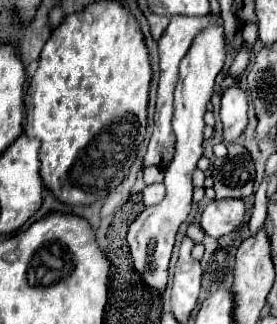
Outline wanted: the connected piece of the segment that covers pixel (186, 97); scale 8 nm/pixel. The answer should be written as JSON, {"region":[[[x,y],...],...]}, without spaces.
{"region":[[[208,27],[198,35],[198,39],[192,43],[190,51],[180,63],[180,79],[176,83],[174,91],[174,135],[176,135],[176,153],[170,165],[166,167],[166,197],[152,207],[146,207],[138,219],[128,229],[128,245],[130,255],[134,261],[134,267],[142,275],[144,283],[164,291],[166,277],[168,277],[168,261],[172,255],[174,239],[180,229],[180,225],[186,221],[190,209],[192,209],[192,173],[196,169],[198,159],[202,157],[202,131],[204,131],[204,113],[206,105],[210,103],[214,95],[214,79],[220,73],[226,57],[226,45],[224,45],[224,29],[222,27]]]}

